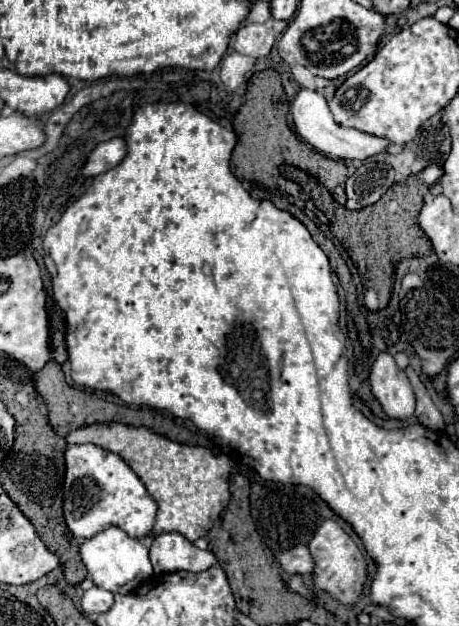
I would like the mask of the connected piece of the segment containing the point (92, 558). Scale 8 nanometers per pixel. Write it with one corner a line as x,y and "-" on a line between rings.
106,527
98,535
86,539
80,545
80,557
88,569
94,585
102,587
110,593
130,593
130,591
138,589
152,575
148,547
144,545
144,541
126,535
120,527

